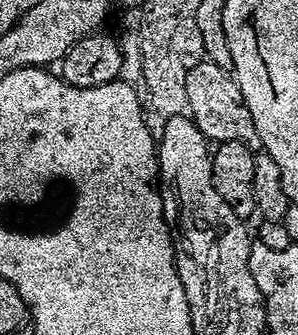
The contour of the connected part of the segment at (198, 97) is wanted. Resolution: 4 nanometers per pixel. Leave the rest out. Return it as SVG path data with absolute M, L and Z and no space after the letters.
M204 58L199 64L192 66L192 70L188 70L184 90L188 115L207 141L218 144L240 142L249 148L261 149L260 134L256 134L256 122L252 122L252 114L248 114L248 106L244 106L244 94L240 92L240 86L227 69Z

